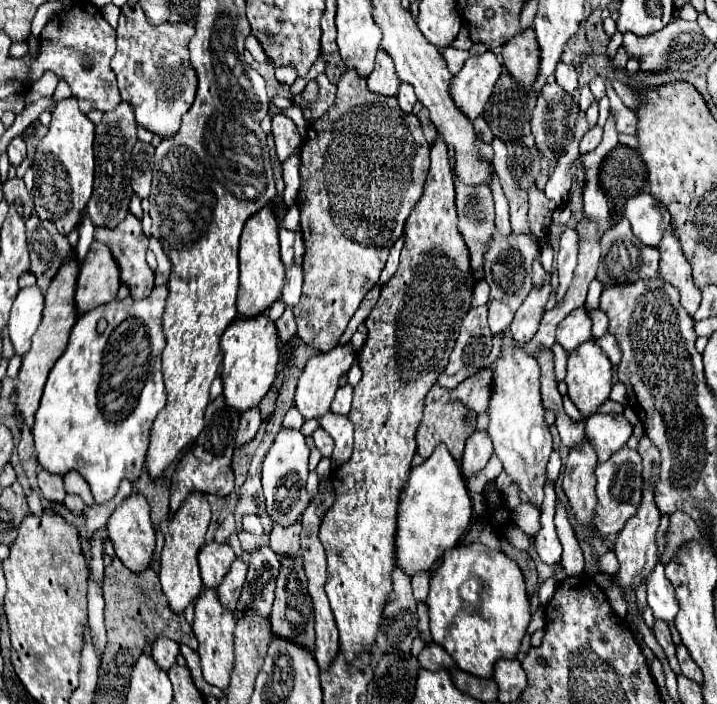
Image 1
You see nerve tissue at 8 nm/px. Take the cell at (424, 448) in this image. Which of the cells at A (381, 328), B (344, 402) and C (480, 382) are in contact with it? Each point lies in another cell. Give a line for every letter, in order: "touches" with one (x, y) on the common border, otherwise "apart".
A: touches (421, 417)
B: apart
C: touches (461, 403)

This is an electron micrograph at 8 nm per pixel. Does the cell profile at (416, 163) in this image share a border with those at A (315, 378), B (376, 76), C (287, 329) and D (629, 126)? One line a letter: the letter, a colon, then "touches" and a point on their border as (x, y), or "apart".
A: touches (330, 350)
B: touches (377, 92)
C: touches (295, 321)
D: apart

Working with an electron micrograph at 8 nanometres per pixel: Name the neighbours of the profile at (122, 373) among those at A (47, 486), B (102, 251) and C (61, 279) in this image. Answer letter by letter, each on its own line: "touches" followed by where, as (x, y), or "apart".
A: touches (50, 472)
B: touches (98, 306)
C: touches (51, 369)

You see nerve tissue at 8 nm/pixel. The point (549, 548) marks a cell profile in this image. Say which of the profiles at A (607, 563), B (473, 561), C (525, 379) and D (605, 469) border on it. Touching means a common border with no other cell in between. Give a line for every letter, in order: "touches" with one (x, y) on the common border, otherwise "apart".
A: apart
B: apart
C: touches (544, 495)
D: apart

